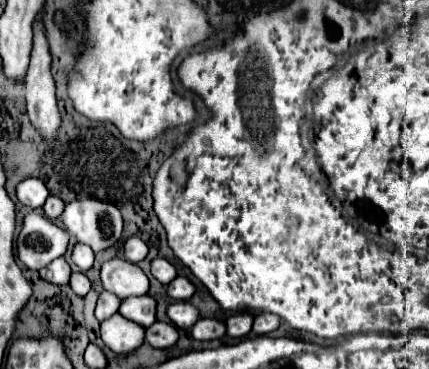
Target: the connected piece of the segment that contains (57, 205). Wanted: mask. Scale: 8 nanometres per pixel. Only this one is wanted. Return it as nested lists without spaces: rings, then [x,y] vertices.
[[[50,195],[50,197],[46,199],[46,203],[44,203],[42,209],[44,209],[44,215],[46,215],[48,219],[56,219],[56,217],[60,217],[60,213],[64,211],[64,205],[66,205],[66,203],[64,203],[60,197],[52,197],[52,195]]]

